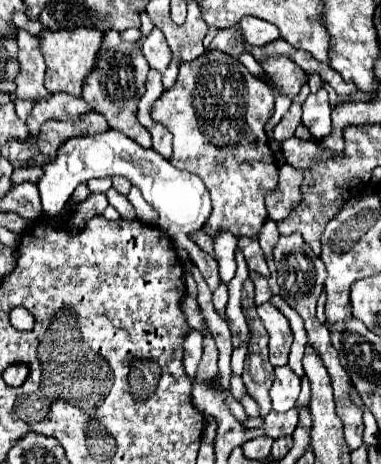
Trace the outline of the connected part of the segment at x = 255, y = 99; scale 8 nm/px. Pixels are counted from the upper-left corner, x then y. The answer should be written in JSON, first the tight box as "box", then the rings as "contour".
{"box":[152,50,278,238],"contour":[[[206,50],[196,60],[182,64],[176,84],[154,102],[152,118],[174,134],[174,156],[170,162],[180,170],[200,176],[212,196],[214,210],[206,224],[206,232],[230,230],[234,236],[256,238],[262,230],[268,218],[264,196],[278,184],[276,156],[270,150],[264,132],[264,126],[270,120],[272,112],[274,90],[262,78],[250,74],[240,60],[220,50]]]}

